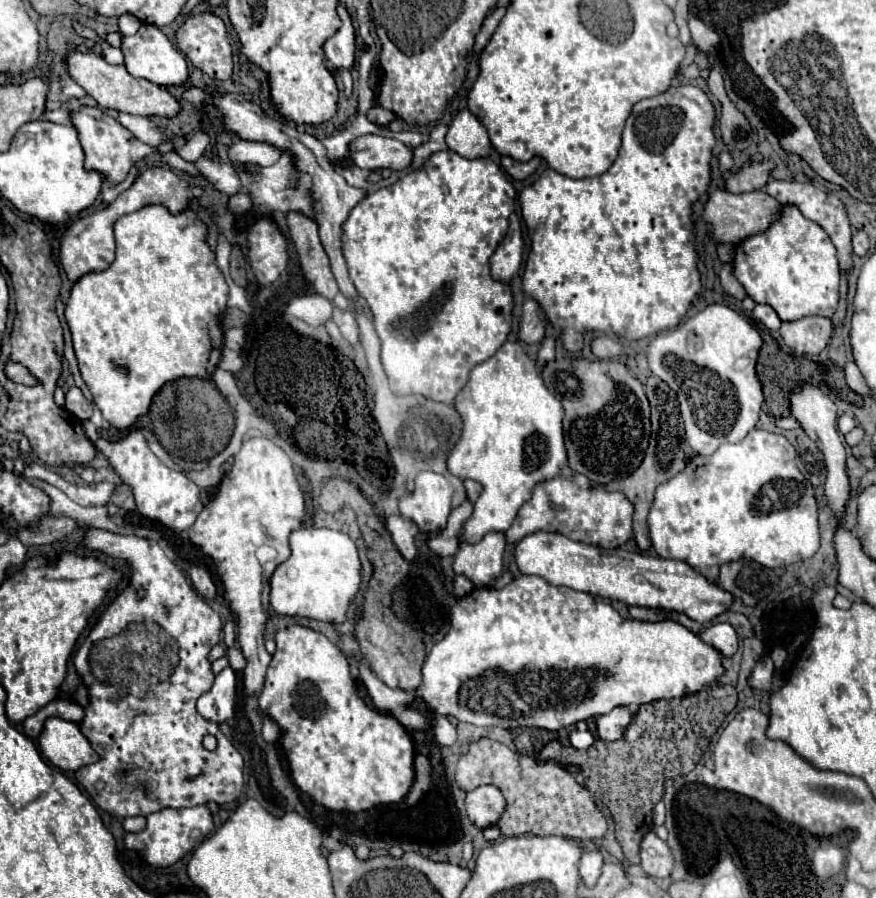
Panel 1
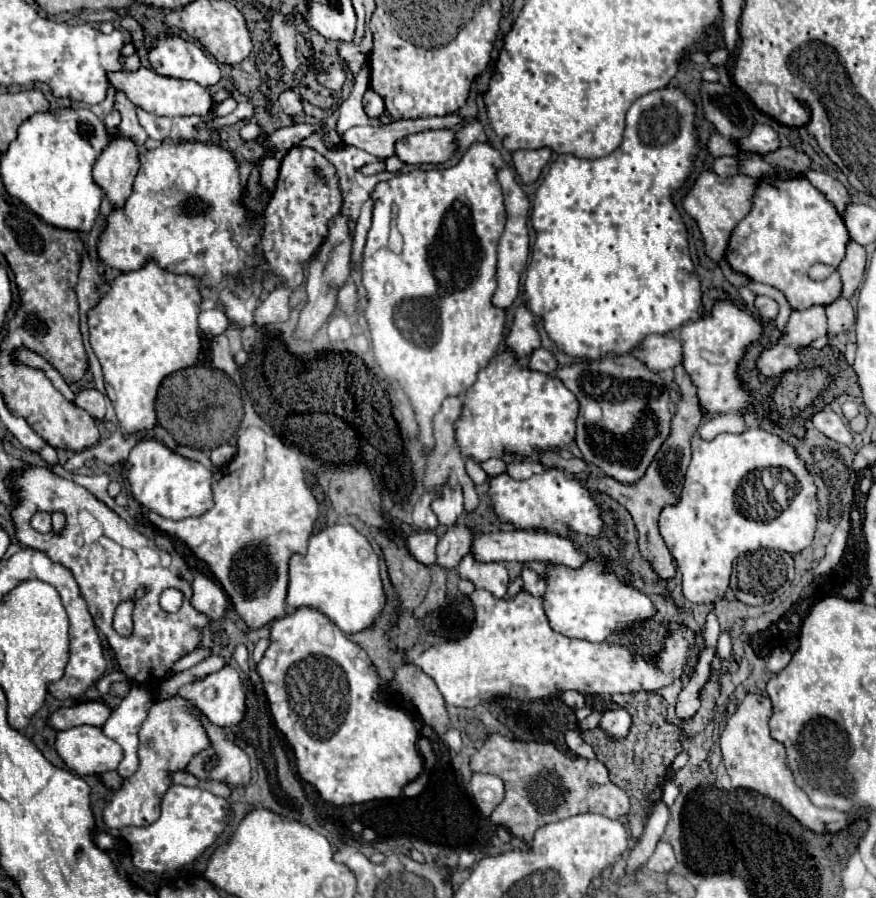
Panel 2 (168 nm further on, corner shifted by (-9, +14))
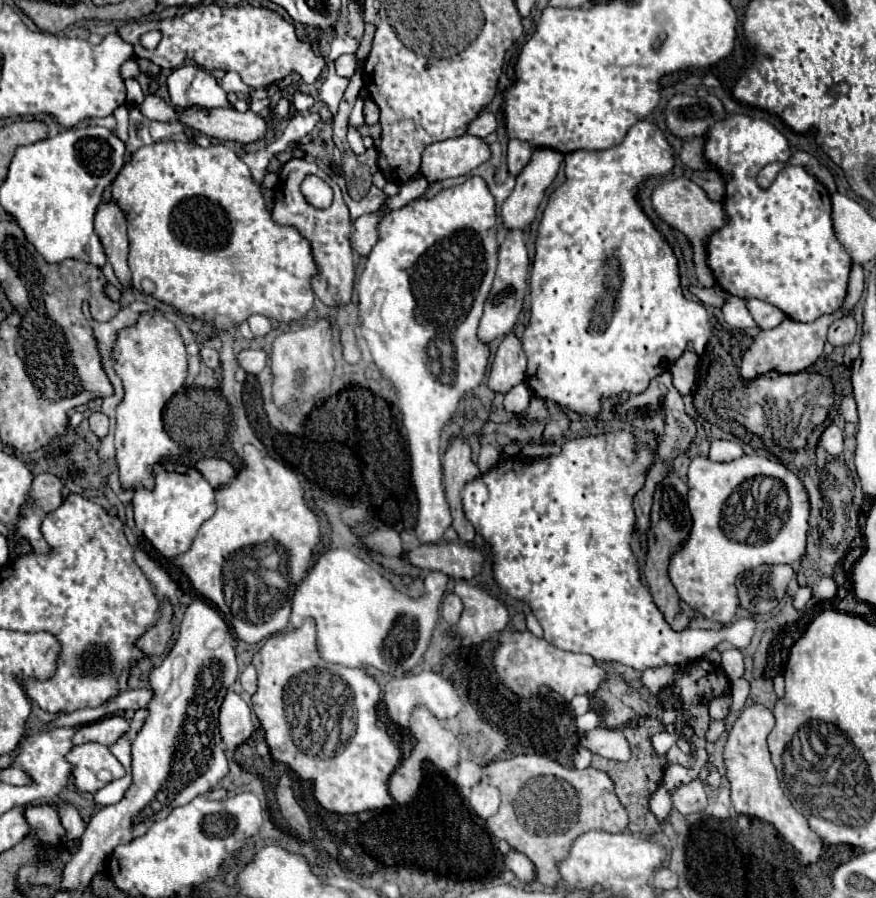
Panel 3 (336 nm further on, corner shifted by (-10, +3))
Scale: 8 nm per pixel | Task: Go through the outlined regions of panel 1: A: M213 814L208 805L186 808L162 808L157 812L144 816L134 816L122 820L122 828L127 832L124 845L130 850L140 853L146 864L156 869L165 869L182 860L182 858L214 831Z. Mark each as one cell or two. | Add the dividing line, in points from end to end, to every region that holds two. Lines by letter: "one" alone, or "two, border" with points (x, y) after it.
A: two, border (146, 817), (146, 825), (140, 831), (127, 833)

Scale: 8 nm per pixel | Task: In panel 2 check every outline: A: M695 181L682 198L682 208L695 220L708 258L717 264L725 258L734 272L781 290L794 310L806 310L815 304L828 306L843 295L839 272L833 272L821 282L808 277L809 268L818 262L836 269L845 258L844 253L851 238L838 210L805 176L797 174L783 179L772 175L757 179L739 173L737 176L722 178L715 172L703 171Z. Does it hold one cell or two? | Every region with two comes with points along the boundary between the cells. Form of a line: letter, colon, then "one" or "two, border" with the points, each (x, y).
A: two, border (758, 179), (751, 197), (751, 206), (731, 231), (725, 247), (725, 257)

